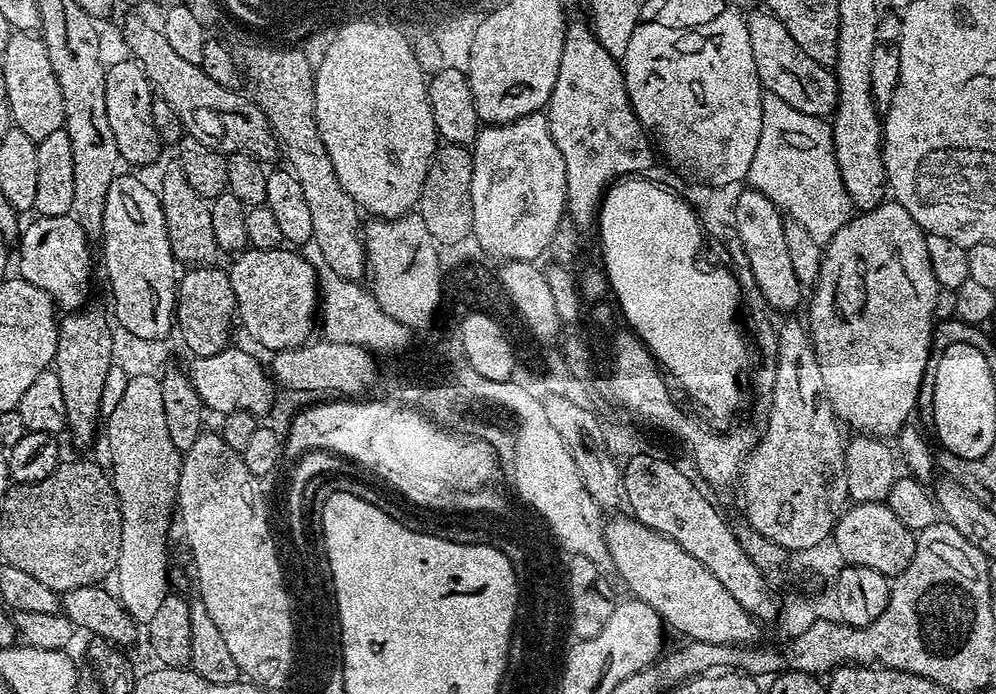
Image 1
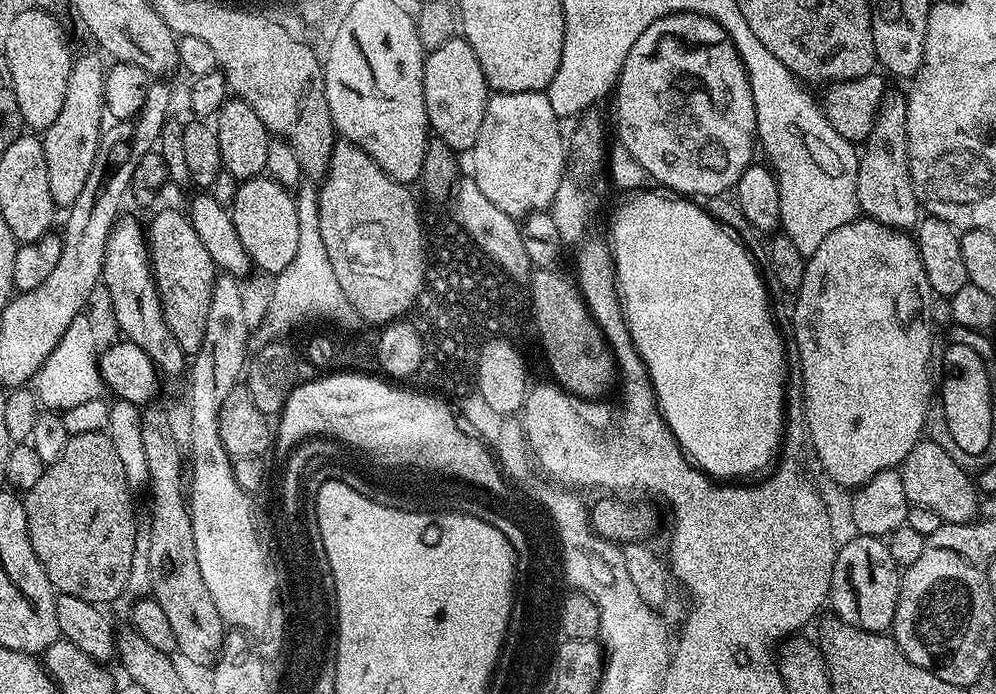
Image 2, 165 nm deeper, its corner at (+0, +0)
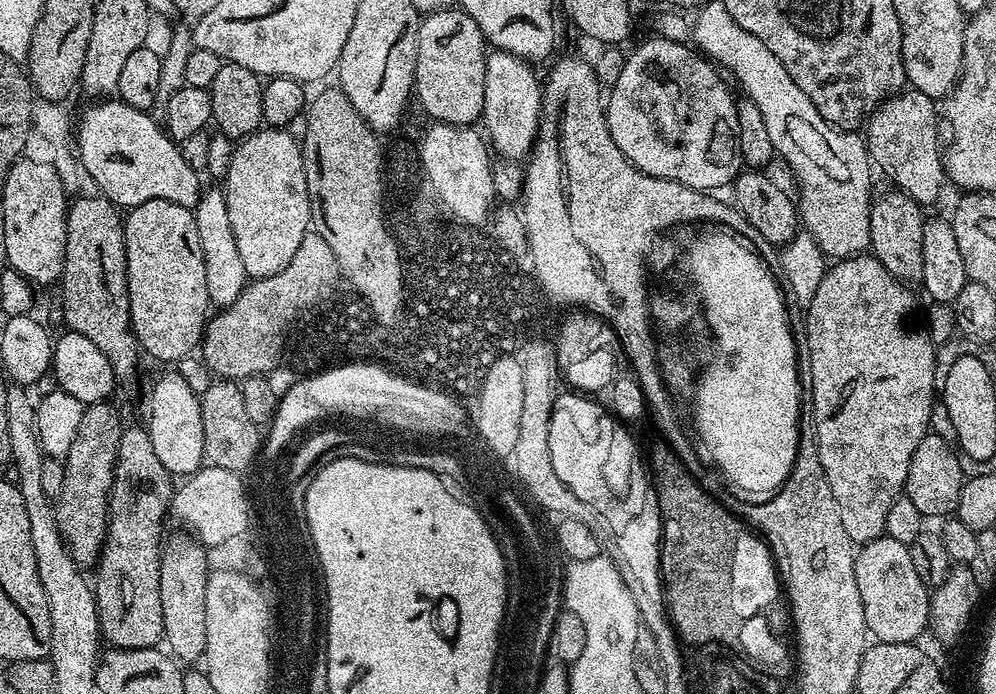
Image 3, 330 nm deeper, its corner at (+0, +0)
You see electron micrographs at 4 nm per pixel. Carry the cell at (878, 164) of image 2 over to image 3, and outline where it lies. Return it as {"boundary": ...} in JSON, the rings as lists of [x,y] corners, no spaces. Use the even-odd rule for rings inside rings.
{"boundary":[[[891,190],[885,196],[877,195],[870,210],[870,252],[894,278],[909,286],[922,281],[922,230],[926,219],[921,205],[899,190]]]}

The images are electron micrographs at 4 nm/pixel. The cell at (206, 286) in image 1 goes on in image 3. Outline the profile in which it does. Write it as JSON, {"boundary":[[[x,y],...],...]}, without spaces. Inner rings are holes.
{"boundary":[[[151,200],[142,202],[142,206],[131,209],[123,217],[124,237],[126,238],[126,266],[128,267],[128,297],[130,298],[130,318],[132,319],[132,332],[136,336],[136,343],[145,353],[148,352],[156,360],[184,360],[192,351],[201,347],[204,338],[205,325],[210,319],[210,301],[206,290],[206,262],[202,262],[202,246],[198,242],[198,226],[193,209],[178,206],[178,202],[169,200]]]}

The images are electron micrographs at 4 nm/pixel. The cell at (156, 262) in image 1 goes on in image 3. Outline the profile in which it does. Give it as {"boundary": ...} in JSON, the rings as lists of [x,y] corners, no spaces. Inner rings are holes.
{"boundary":[[[168,372],[152,388],[152,417],[146,421],[154,454],[176,478],[187,478],[205,463],[201,397],[184,376]]]}

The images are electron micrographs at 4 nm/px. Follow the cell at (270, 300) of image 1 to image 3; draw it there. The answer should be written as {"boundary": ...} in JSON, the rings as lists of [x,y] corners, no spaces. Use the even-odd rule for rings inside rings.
{"boundary":[[[104,98],[93,104],[96,105],[78,116],[78,123],[74,128],[74,148],[78,153],[80,165],[87,170],[90,178],[98,182],[103,195],[124,210],[137,208],[142,206],[142,202],[151,200],[169,200],[178,202],[178,206],[195,209],[200,203],[202,176],[188,165],[186,158],[182,158],[180,144],[171,140],[148,112],[130,106],[125,100]]]}

